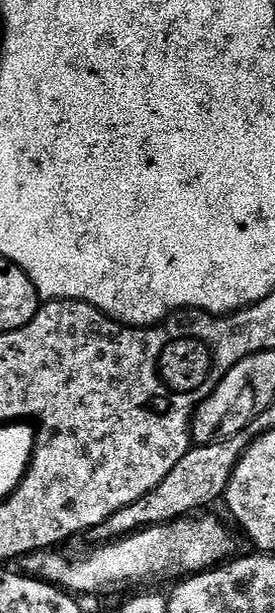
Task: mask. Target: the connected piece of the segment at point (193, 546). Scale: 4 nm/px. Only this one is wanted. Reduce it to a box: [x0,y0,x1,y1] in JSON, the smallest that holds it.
[23,514,236,593]

